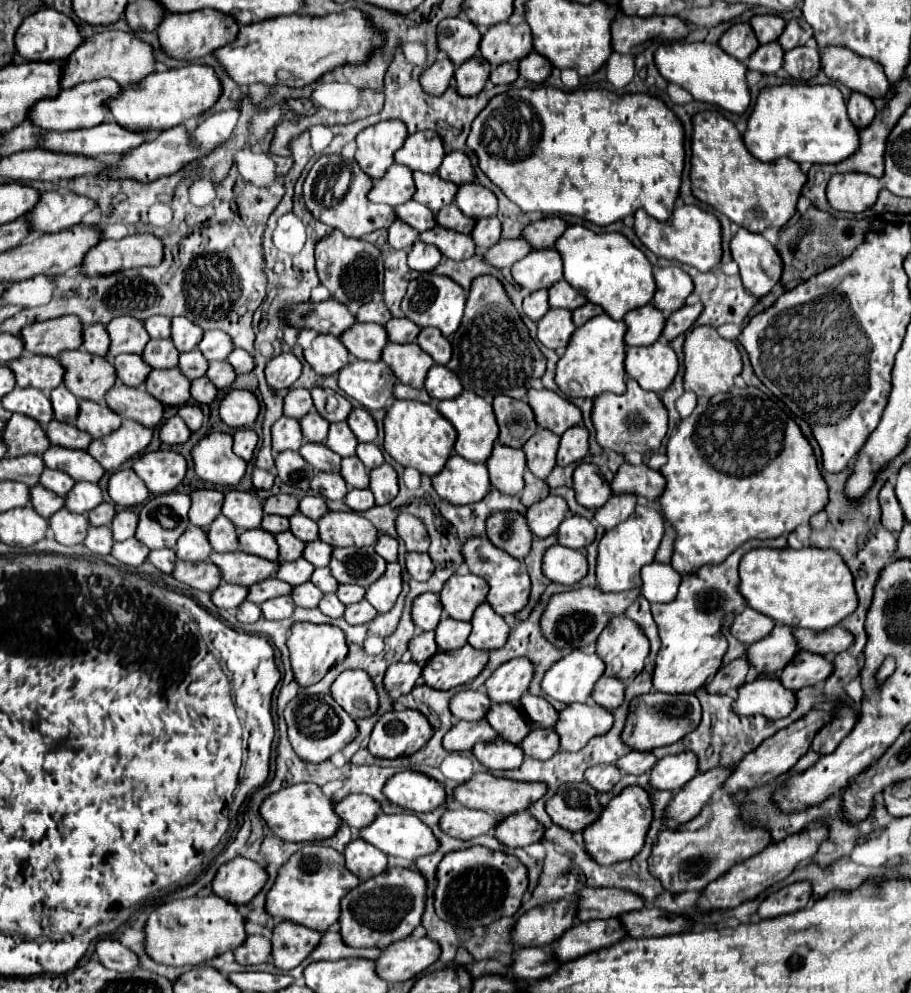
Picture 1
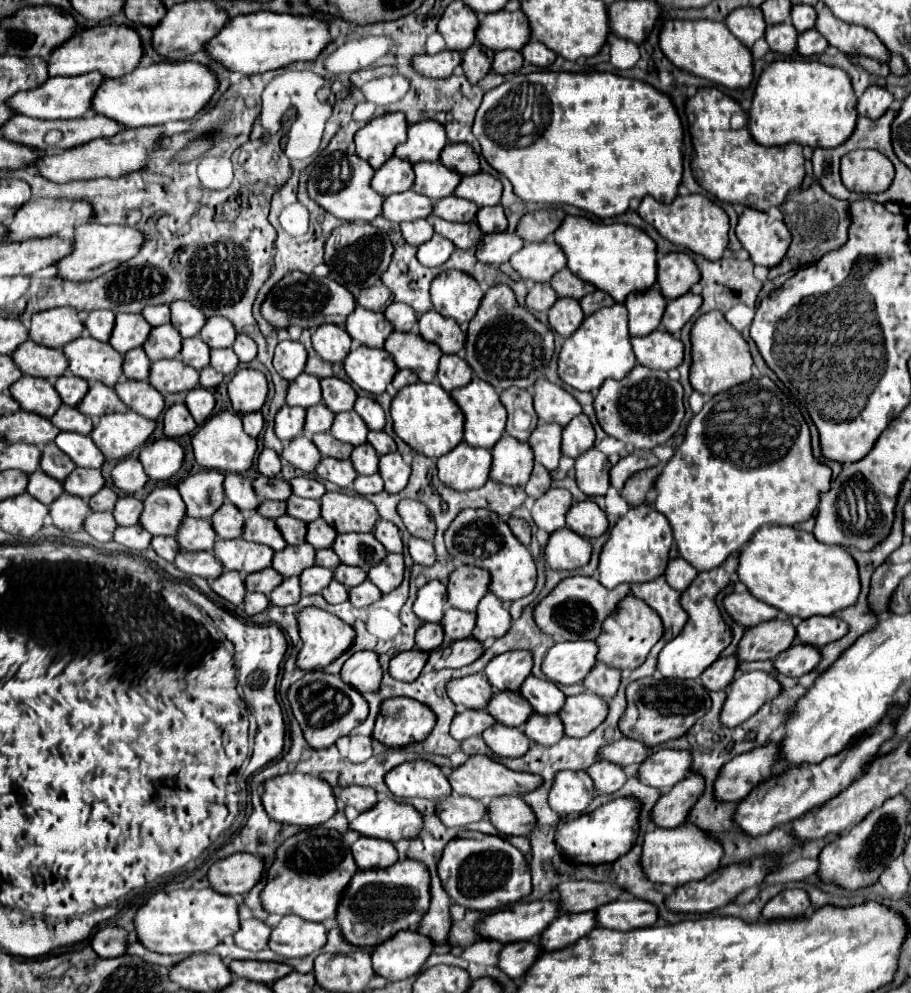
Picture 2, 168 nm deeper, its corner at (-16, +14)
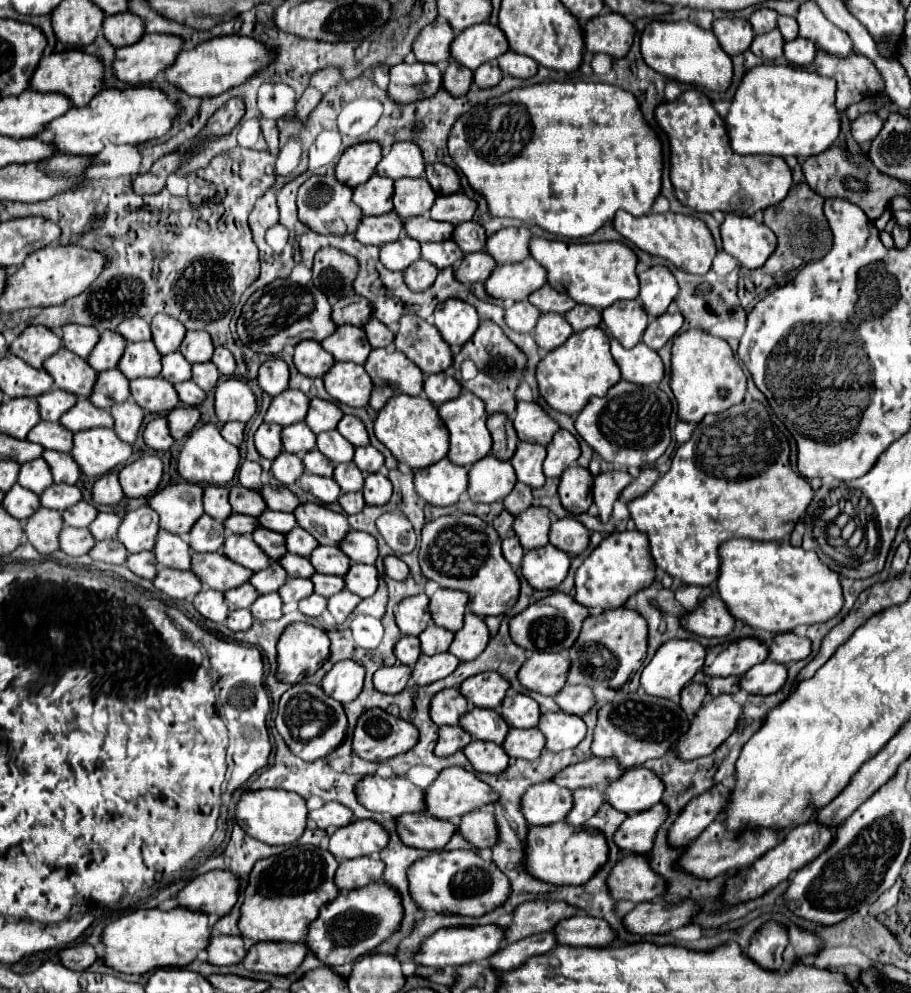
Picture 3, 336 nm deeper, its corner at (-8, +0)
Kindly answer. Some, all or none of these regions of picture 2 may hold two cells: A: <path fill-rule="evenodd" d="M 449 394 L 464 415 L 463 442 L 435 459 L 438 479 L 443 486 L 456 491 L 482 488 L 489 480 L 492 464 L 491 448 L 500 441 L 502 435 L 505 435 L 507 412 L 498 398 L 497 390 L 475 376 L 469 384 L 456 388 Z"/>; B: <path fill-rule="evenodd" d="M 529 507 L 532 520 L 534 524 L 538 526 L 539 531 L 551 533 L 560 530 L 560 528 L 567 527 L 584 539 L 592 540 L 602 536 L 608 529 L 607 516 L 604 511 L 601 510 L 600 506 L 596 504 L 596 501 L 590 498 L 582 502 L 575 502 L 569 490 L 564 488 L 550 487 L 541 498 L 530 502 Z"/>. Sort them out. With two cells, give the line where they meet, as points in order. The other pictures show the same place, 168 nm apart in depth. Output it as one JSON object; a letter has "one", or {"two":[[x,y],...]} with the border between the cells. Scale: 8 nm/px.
{"A":{"two":[[463,441],[474,447],[483,447],[490,450]]},"B":{"two":[[573,501],[564,516],[567,526]]}}

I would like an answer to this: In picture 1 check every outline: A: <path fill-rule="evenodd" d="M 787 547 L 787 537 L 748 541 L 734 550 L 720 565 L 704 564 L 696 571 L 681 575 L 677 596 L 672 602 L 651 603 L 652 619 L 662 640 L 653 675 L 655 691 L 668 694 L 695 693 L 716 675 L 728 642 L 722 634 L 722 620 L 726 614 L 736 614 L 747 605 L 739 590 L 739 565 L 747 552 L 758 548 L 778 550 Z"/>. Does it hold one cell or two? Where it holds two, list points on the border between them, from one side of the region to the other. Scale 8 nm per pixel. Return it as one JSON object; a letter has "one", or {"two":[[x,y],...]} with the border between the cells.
{"A":"one"}

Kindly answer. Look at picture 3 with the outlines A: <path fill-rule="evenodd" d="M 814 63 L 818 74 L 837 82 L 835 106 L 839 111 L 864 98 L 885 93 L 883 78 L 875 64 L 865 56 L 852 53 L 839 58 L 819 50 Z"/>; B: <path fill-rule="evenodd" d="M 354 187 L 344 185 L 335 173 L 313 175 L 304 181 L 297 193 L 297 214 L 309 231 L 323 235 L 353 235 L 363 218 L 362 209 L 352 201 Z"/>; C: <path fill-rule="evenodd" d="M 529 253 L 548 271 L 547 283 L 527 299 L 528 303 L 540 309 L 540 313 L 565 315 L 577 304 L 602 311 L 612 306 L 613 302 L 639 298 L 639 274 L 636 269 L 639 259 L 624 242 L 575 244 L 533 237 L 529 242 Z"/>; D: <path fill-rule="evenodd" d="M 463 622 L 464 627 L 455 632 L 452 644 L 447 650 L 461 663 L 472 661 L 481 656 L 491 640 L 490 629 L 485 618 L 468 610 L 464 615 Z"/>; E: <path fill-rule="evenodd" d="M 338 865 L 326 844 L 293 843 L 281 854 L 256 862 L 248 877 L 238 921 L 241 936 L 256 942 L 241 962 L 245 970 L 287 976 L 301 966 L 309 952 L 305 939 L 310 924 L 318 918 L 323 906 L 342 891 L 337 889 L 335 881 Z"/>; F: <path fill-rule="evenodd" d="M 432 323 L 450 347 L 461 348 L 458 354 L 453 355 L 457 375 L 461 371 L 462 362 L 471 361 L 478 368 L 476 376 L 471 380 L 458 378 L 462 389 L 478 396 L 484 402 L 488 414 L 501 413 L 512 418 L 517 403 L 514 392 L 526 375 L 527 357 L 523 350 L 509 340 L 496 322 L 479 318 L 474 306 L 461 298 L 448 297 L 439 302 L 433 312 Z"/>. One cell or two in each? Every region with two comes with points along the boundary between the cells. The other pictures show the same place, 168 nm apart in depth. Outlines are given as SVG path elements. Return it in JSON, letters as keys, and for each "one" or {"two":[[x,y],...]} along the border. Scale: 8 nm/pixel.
{"A":"one","B":"one","C":{"two":[[547,284],[562,293],[566,293],[577,303]]},"D":"one","E":{"two":[[256,942],[261,940],[304,942]]},"F":{"two":[[481,319],[471,337],[461,347]]}}

